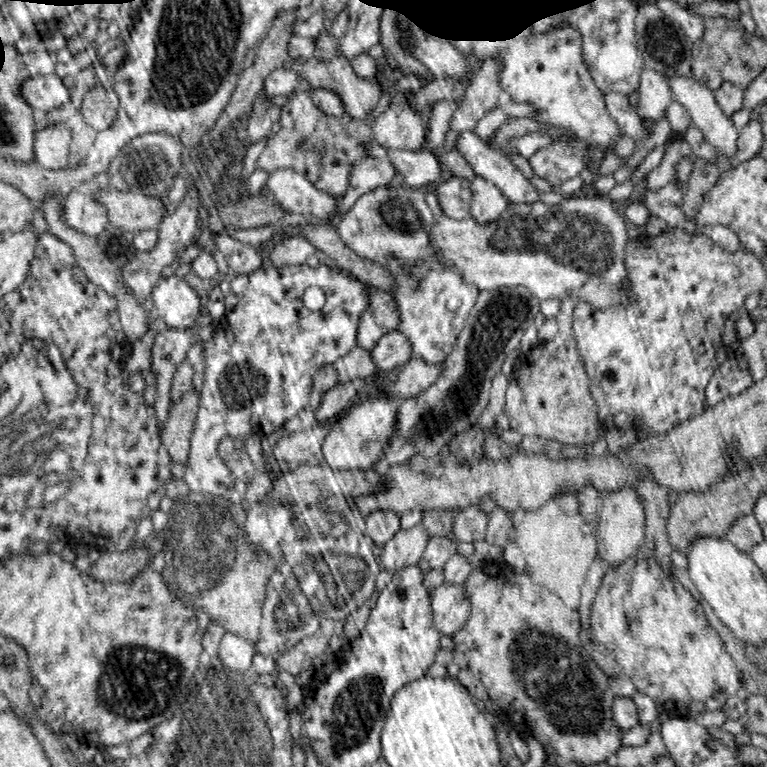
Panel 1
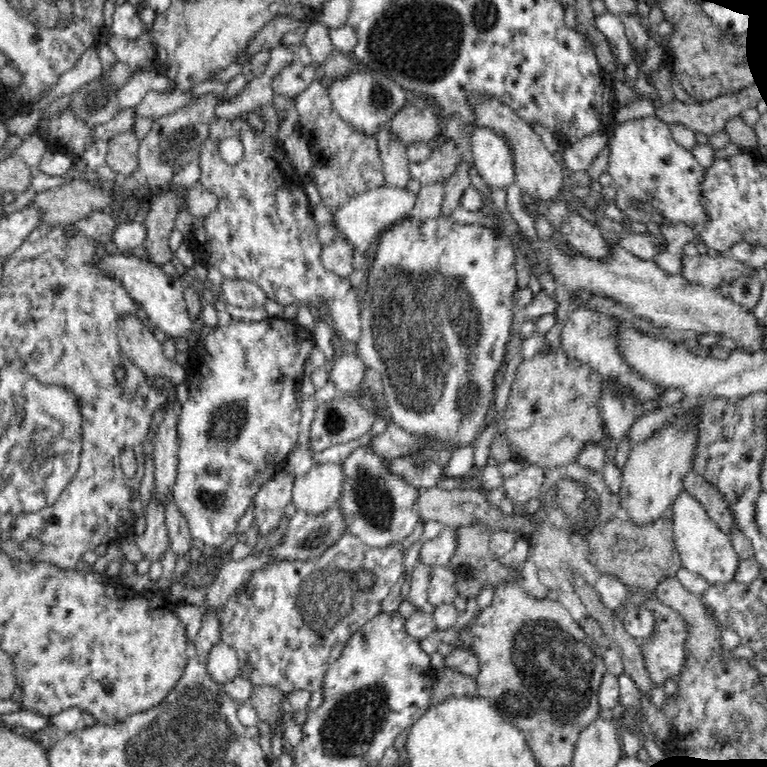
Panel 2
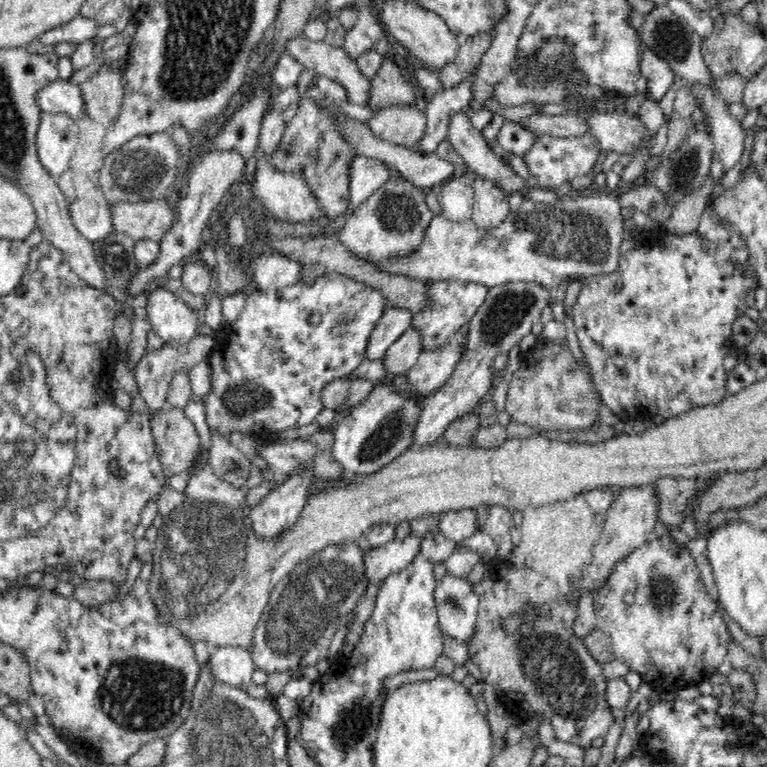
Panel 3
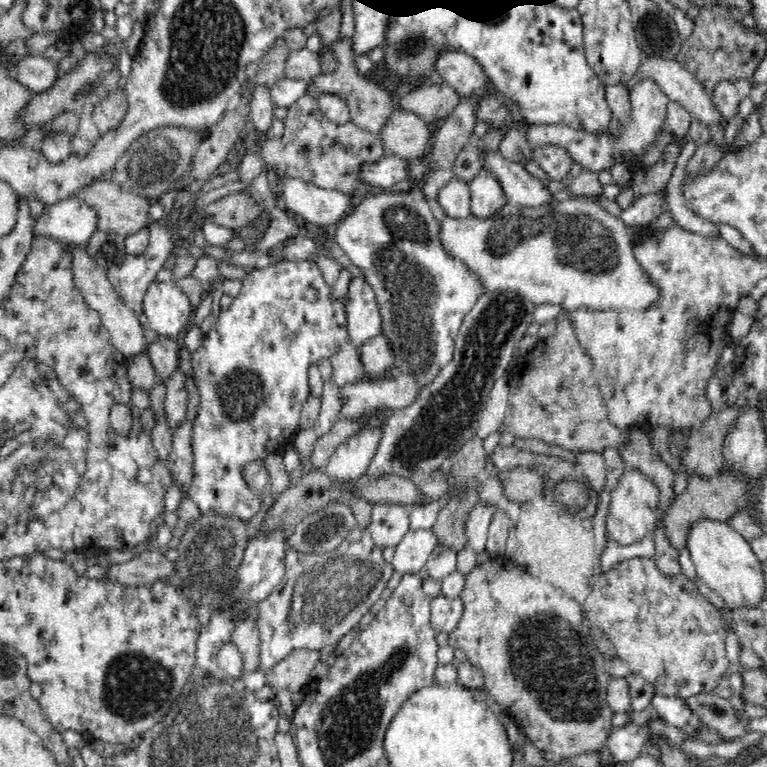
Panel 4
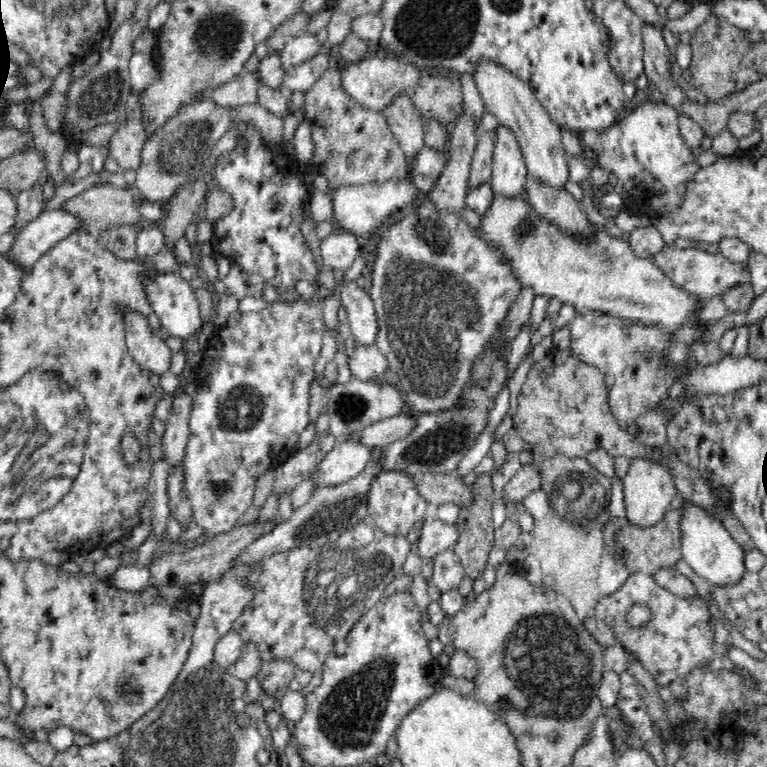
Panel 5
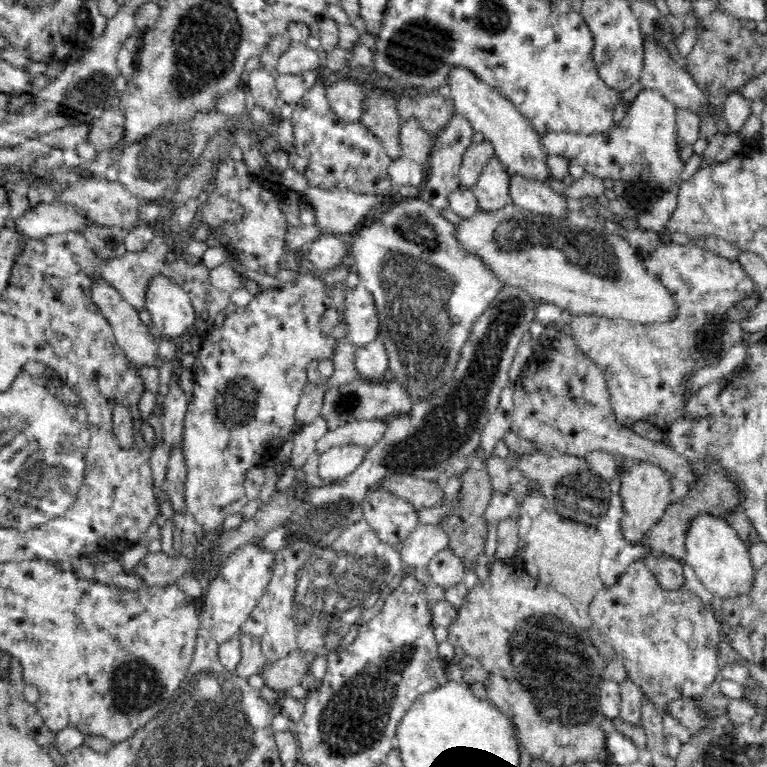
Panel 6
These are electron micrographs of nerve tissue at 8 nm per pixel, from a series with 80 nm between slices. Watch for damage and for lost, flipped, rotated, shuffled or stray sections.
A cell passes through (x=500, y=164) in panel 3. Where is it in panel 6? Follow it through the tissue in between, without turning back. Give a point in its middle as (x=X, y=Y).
(x=536, y=197)

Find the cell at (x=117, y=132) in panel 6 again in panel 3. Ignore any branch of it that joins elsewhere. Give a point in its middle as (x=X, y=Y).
(x=102, y=91)

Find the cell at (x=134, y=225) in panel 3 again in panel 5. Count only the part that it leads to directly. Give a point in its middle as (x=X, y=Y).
(x=105, y=209)

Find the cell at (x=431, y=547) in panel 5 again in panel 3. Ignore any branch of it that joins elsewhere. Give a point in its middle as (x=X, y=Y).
(x=379, y=563)

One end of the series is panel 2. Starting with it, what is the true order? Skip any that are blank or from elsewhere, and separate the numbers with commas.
2, 5, 6, 4, 1, 3

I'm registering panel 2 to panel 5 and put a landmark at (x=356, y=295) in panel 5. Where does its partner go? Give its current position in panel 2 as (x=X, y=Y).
(x=346, y=301)

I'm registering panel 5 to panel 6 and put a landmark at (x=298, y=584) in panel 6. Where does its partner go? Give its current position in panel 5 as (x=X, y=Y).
(x=302, y=580)

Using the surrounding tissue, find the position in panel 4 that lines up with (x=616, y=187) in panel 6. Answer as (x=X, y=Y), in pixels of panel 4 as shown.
(x=613, y=181)

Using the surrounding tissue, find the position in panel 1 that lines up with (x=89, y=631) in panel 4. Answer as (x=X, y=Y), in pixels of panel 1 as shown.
(x=90, y=627)

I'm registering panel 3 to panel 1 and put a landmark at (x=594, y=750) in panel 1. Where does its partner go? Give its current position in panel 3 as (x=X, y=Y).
(x=586, y=737)

